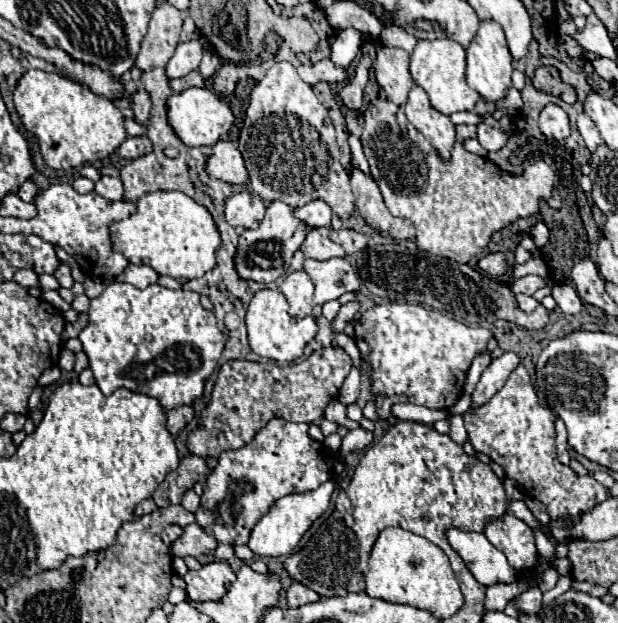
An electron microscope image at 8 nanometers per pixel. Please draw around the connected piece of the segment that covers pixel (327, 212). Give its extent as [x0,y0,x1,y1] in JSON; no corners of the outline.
[296,200,332,228]

